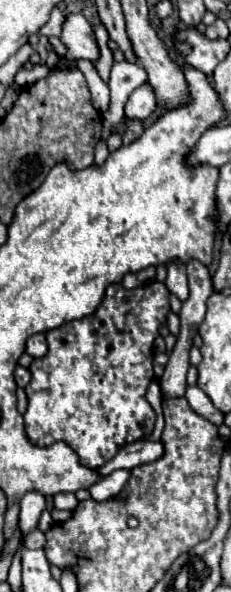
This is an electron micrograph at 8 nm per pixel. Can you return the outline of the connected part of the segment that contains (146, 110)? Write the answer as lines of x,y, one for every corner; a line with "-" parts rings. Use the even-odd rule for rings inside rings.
144,84
136,88
124,108
124,116
130,120
146,120
156,110
156,96
152,94
152,86

